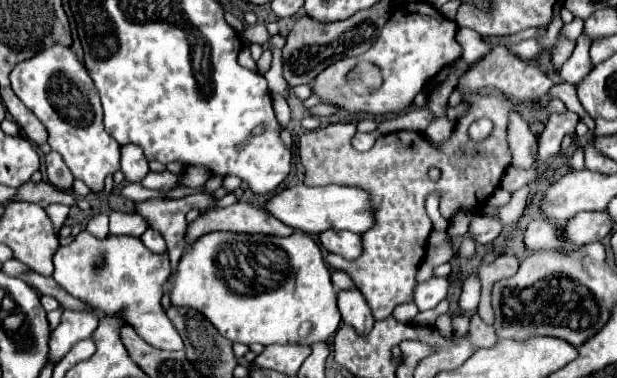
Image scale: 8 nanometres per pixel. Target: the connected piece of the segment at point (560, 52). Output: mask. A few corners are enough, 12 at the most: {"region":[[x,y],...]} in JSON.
{"region":[[558,38],[552,50],[554,70],[568,60],[576,42]]}

